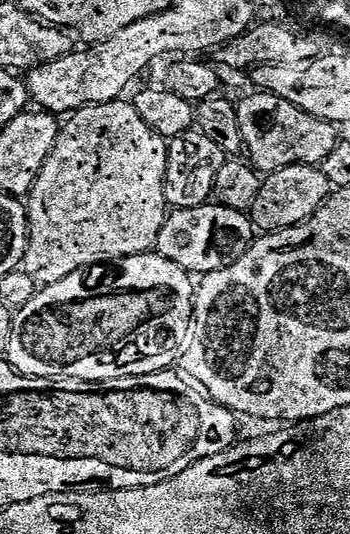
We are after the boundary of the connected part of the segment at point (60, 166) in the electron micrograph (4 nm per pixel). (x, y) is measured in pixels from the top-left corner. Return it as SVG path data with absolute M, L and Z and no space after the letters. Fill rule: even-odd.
M124 101L103 102L75 111L61 125L60 136L26 196L30 235L22 270L37 284L58 282L72 272L130 257L132 226L140 226L140 206L156 206L160 193L166 190L160 174L167 176L169 143L160 146L165 138L161 134L152 138L148 134L151 127L144 130L147 123L140 126L144 120L141 115L136 118L139 112L132 114L133 103Z

